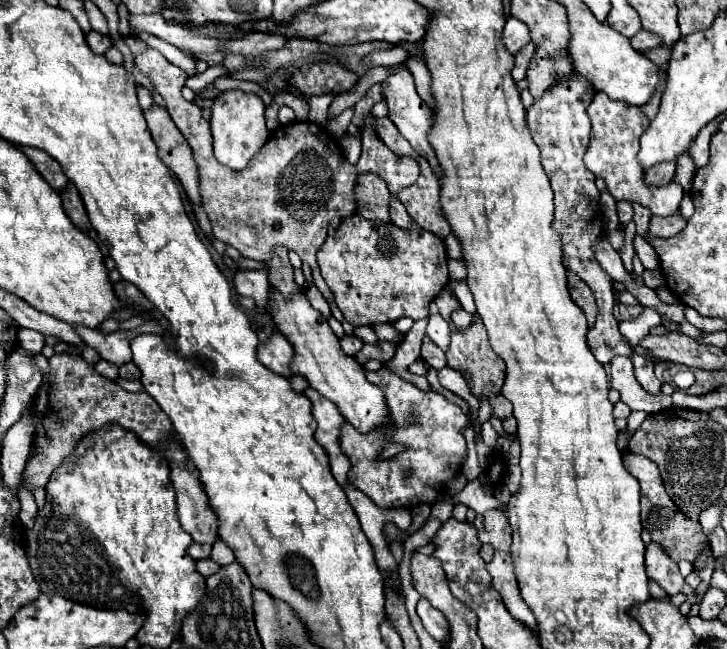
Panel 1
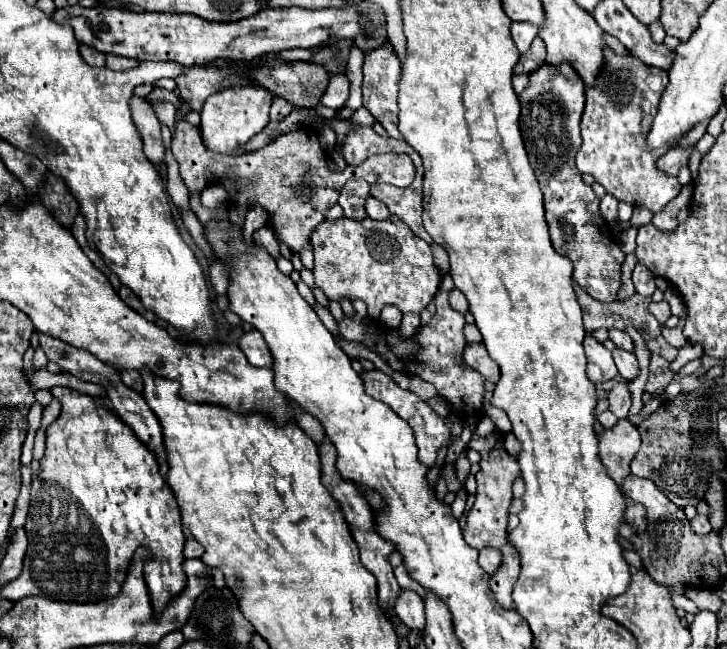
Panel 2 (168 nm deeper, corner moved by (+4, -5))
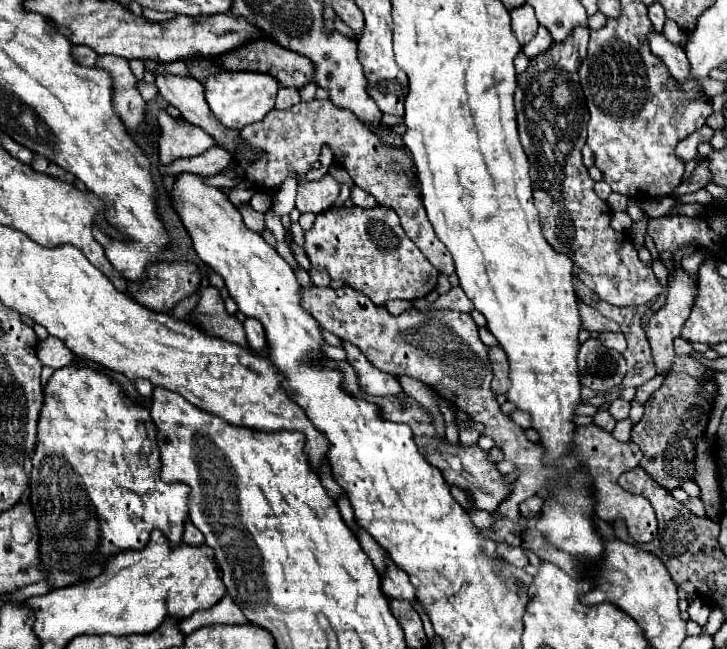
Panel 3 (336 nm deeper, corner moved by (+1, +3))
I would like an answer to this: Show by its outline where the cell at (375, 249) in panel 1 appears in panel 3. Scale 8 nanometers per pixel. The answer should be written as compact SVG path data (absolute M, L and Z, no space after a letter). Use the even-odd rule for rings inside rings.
M385 206L375 208L329 208L321 214L317 214L311 230L305 232L305 244L303 244L311 264L323 266L331 278L343 280L347 286L367 294L375 304L385 304L387 300L415 300L427 296L435 284L437 284L437 270L433 264L423 256L423 252L407 238L405 230L399 224L399 218L395 210Z

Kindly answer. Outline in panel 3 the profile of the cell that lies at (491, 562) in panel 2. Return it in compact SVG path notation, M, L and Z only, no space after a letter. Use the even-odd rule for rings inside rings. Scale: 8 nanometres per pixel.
M497 544L497 550L499 550L499 556L507 562L511 562L513 566L517 568L525 568L527 566L527 556L525 552L521 550L521 546L507 546L507 544Z

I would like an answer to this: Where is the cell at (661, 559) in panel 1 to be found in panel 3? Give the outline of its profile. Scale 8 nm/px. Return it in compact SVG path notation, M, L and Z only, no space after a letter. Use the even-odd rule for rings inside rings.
M699 598L689 606L689 618L693 620L693 622L697 622L699 626L705 626L707 624L707 618L709 618L709 606L703 606L703 602L699 602Z

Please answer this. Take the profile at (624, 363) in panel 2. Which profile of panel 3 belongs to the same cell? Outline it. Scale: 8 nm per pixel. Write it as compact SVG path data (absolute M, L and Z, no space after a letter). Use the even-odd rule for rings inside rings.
M601 332L597 338L599 338L607 348L613 348L613 350L617 350L617 352L625 352L625 348L627 348L625 336L623 336L621 332Z

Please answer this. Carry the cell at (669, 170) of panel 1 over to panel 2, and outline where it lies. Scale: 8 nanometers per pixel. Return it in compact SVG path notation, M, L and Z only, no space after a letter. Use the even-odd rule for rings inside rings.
M670 148L664 156L658 158L658 162L656 162L658 170L664 172L664 174L668 174L668 176L676 176L678 168L684 166L684 164L688 164L690 150L692 148L686 148L686 150L682 150L682 148Z

